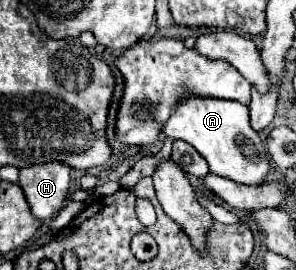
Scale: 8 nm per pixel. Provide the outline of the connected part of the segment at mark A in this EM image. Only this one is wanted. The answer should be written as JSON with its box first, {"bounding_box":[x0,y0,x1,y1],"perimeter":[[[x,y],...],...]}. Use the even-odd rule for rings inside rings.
{"bounding_box":[164,98,270,186],"perimeter":[[[186,98],[164,126],[168,138],[192,144],[208,162],[210,172],[246,186],[260,186],[270,172],[270,156],[260,134],[248,122],[248,108],[238,102],[218,98]]]}

